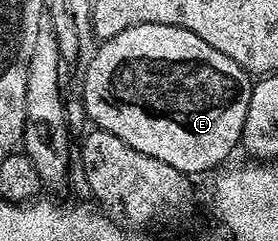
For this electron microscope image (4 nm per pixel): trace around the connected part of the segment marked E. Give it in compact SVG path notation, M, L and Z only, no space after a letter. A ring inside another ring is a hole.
M165 23L129 27L100 45L103 46L92 55L83 77L83 105L91 116L92 126L117 135L117 139L125 139L129 147L188 175L218 170L224 164L222 161L237 149L243 140L253 77L233 63L229 55L221 55L217 47L209 47L193 31Z

